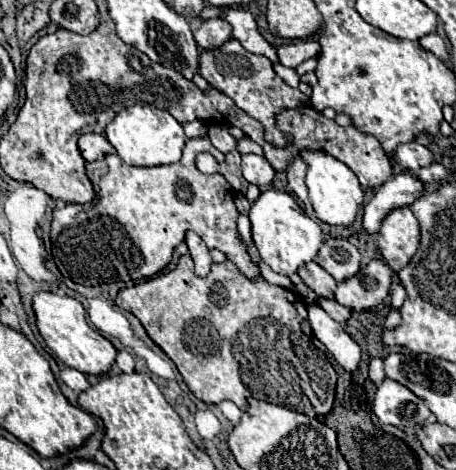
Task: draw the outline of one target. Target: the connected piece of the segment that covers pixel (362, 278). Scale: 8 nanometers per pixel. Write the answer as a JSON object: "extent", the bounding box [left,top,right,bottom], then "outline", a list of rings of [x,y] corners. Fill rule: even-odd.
{"extent":[335,260,393,310],"outline":[[[371,260],[357,276],[339,282],[335,300],[351,310],[369,310],[389,296],[393,270],[383,260]]]}

